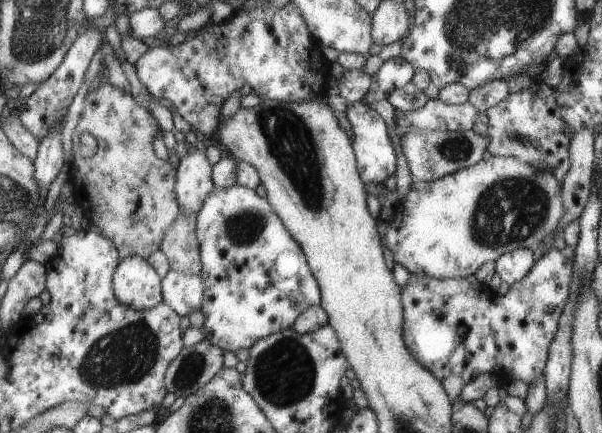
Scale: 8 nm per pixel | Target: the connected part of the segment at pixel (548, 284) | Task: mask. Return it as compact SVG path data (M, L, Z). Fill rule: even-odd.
M564 246L563 249L550 247L536 262L535 265L528 270L528 273L518 282L509 285L509 290L506 293L498 294L492 291L487 284L480 283L473 275L463 278L446 278L436 279L423 275L409 274L405 286L402 288L402 304L403 304L403 342L406 344L408 351L411 352L415 359L423 364L428 371L431 371L436 379L443 384L443 390L447 392L449 400L454 400L458 397L462 387L474 377L481 373L502 373L500 378L506 377L506 382L520 380L526 385L535 382L536 378L542 377L543 370L547 363L547 351L549 343L554 337L557 328L557 319L562 313L564 302L569 294L569 283L573 266L574 248Z

